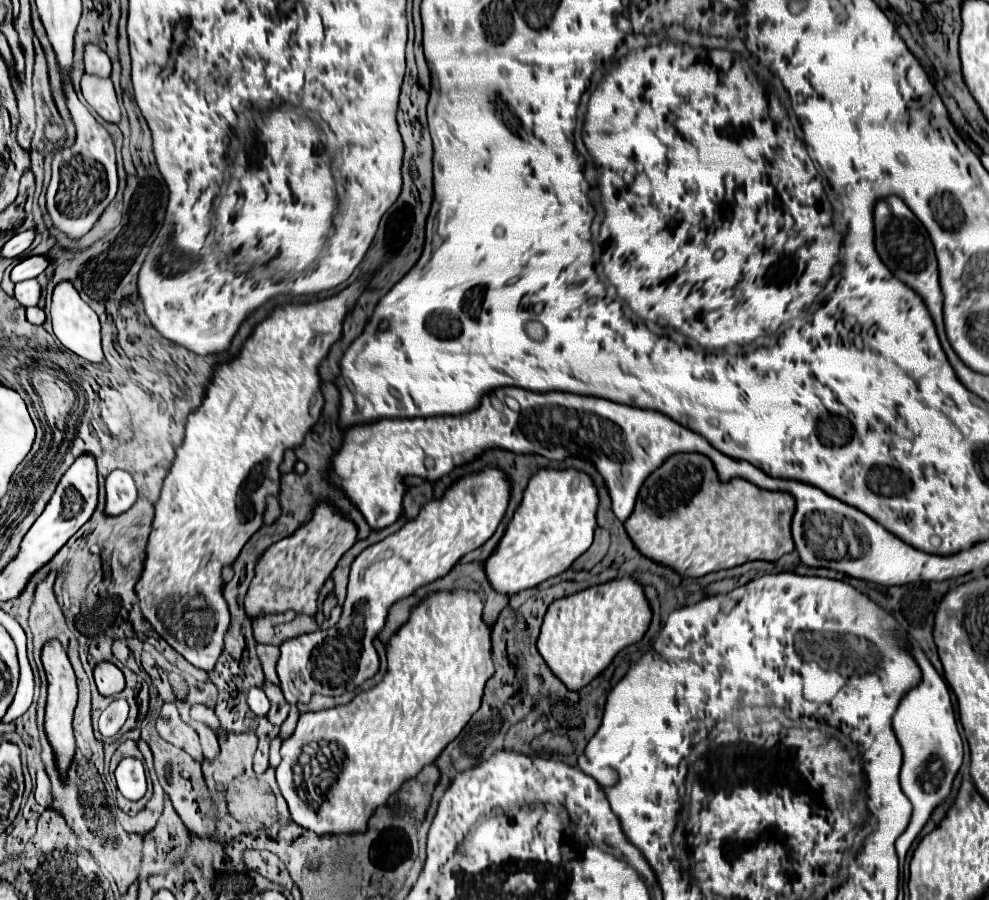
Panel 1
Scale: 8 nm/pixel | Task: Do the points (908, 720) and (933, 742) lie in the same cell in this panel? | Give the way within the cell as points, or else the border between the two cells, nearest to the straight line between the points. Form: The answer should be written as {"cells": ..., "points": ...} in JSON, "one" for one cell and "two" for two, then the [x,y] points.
{"cells":"one","points":[[925,735]]}

